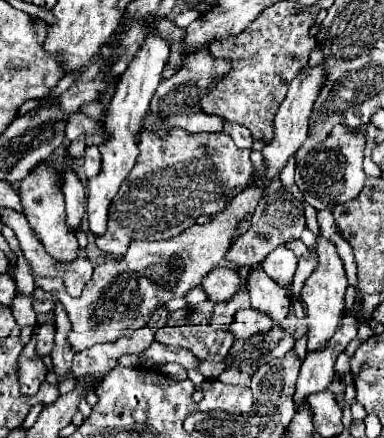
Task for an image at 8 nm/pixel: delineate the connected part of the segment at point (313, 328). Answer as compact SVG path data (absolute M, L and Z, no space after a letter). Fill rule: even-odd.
M322 232L316 234L316 268L314 272L306 278L304 288L300 292L302 302L306 306L306 320L308 320L308 350L320 350L324 348L324 344L330 340L330 336L334 334L334 330L338 328L338 322L344 314L344 294L346 294L346 272L344 272L344 264L342 258L338 256L336 244L328 238L324 238Z

